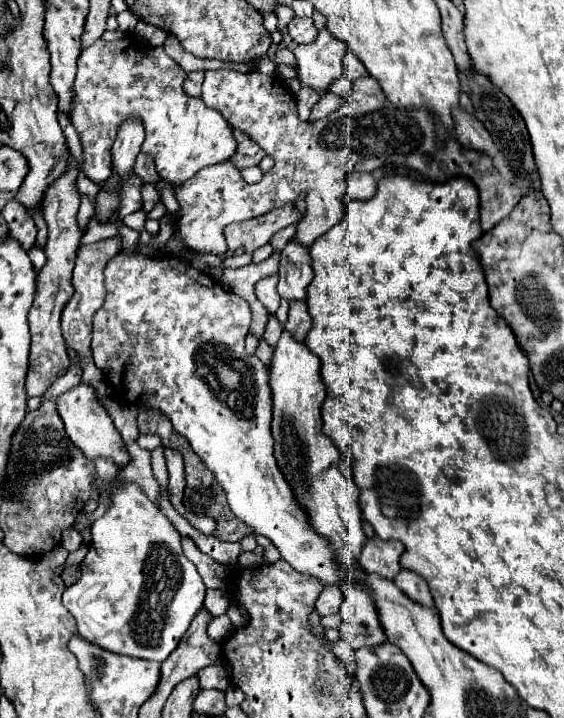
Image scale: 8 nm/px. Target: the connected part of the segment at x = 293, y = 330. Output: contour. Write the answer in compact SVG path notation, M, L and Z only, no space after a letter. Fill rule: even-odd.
M289 302L289 320L285 324L285 332L289 332L291 336L295 336L295 340L299 340L301 344L305 342L307 332L311 330L311 316L307 312L307 304L305 302Z

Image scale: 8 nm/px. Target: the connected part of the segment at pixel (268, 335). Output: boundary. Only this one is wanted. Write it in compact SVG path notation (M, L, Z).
M269 315L269 320L265 329L265 336L263 336L263 338L265 338L267 344L273 346L273 350L275 350L275 346L277 346L279 338L281 338L281 332L283 332L283 326L281 326L276 316Z

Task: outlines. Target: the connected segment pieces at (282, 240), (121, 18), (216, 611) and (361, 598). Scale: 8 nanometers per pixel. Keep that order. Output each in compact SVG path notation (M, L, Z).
M291 224L291 226L283 228L283 230L279 230L279 232L271 238L271 246L273 246L273 250L275 250L275 252L281 252L281 250L285 248L285 244L293 238L295 228L297 228L297 224Z
M125 10L125 12L117 14L117 22L119 22L119 24L125 24L125 26L123 26L123 30L125 30L125 32L129 32L129 30L133 30L133 28L135 28L135 24L139 22L139 18L137 18L135 14L131 14L129 10Z
M207 590L205 604L213 616L223 616L229 608L229 602L225 598L225 590Z
M347 582L343 592L345 602L338 612L342 620L339 628L341 640L345 640L353 650L383 644L387 638L377 618L371 594L355 582Z

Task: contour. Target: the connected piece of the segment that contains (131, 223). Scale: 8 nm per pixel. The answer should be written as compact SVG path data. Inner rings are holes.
M139 210L139 212L131 214L131 216L125 216L125 218L123 218L123 224L129 226L129 228L133 228L133 230L137 230L137 232L143 232L143 230L145 230L145 220L147 220L145 212Z

